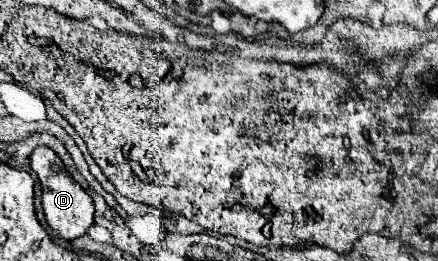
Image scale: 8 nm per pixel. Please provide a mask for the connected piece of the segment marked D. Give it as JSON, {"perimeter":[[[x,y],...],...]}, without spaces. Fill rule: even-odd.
{"perimeter":[[[39,146],[31,154],[31,168],[35,170],[39,182],[41,182],[41,200],[43,200],[43,212],[47,218],[47,224],[65,240],[73,240],[87,232],[87,228],[93,224],[93,200],[91,196],[71,178],[71,174],[65,170],[61,158],[55,156],[51,148]]]}

